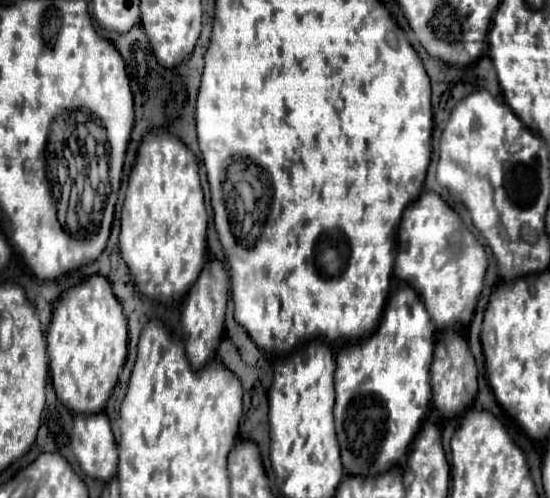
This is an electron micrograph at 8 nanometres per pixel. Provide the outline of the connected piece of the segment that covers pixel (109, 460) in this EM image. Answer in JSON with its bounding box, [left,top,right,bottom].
[71,414,117,482]

